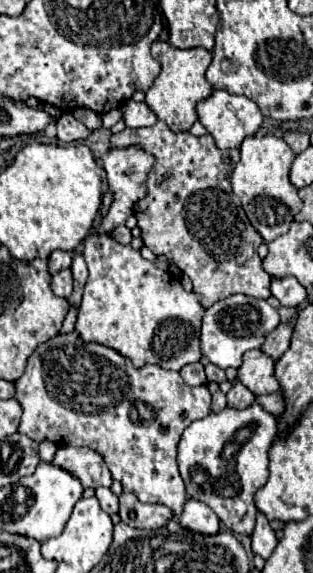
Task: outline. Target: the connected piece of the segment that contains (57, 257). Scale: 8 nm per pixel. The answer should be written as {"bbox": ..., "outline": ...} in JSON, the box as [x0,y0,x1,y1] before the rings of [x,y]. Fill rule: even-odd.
{"bbox":[47,250,73,274],"outline":[[[55,250],[55,252],[49,256],[49,260],[47,260],[47,266],[49,266],[49,272],[51,272],[51,274],[57,274],[59,270],[71,268],[71,262],[73,262],[73,252]]]}

